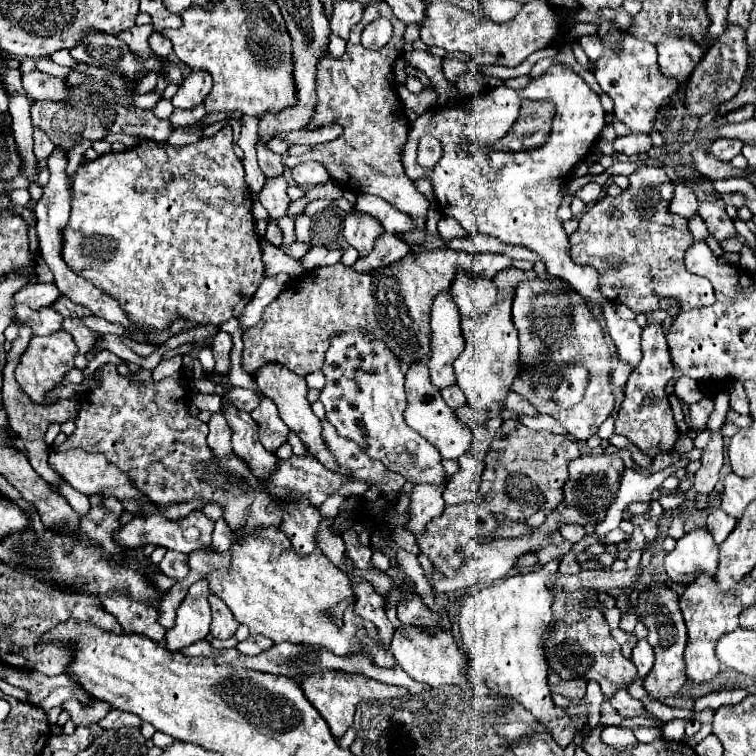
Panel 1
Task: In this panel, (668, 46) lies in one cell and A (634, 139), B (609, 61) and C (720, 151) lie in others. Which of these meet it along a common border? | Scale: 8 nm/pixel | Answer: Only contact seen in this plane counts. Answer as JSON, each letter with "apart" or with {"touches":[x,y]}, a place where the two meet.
{"A":"apart","B":{"touches":[662,73]},"C":"apart"}

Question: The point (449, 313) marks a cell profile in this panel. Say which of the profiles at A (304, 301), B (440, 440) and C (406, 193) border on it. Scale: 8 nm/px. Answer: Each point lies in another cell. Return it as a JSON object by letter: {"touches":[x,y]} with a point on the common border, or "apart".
{"A":{"touches":[430,321]},"B":{"touches":[430,379]},"C":"apart"}

